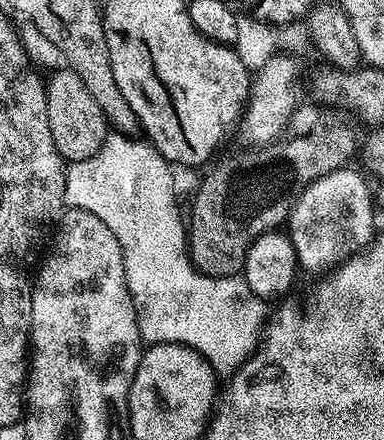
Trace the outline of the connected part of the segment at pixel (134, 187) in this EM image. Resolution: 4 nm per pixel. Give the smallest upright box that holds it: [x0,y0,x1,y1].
[65,133,268,377]

